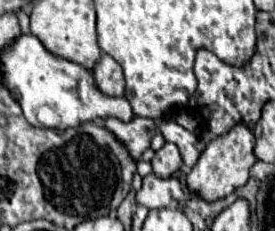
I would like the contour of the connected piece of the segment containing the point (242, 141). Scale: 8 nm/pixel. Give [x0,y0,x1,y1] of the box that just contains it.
[187,122,257,202]

